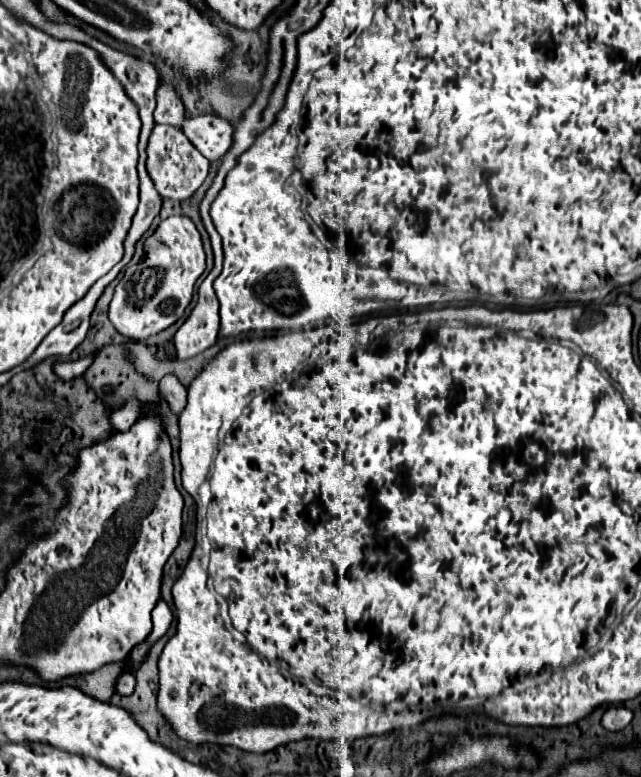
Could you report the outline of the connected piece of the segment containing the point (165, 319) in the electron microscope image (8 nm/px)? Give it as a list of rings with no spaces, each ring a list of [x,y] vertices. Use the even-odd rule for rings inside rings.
[[[170,216],[162,220],[156,232],[144,242],[144,258],[138,264],[128,266],[124,278],[116,286],[110,302],[110,320],[114,328],[134,342],[146,340],[170,328],[184,316],[184,310],[192,302],[194,284],[204,270],[206,254],[194,222],[186,216]]]

